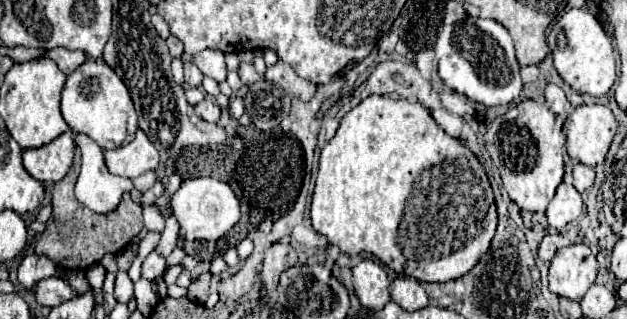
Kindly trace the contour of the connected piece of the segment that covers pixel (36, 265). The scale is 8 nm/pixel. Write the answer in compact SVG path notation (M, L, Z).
M38 254L26 256L18 268L18 282L30 294L34 292L36 282L40 282L44 278L52 278L52 276L64 276L64 270L60 266L56 266L50 258L38 256Z

